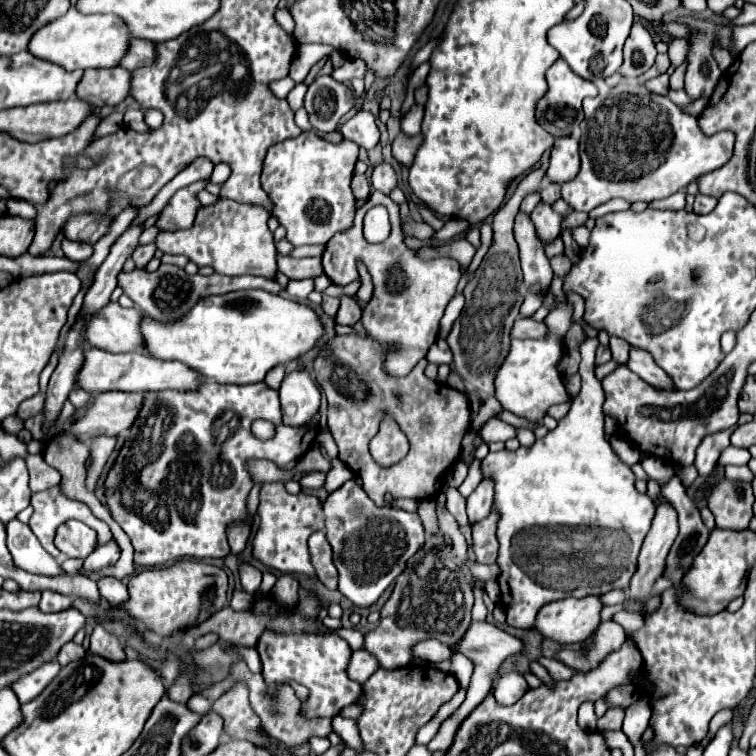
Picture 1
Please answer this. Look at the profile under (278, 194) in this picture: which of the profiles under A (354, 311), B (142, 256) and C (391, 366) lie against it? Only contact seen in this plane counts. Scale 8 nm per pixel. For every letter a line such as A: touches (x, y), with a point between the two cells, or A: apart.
A: apart
B: apart
C: touches (344, 230)

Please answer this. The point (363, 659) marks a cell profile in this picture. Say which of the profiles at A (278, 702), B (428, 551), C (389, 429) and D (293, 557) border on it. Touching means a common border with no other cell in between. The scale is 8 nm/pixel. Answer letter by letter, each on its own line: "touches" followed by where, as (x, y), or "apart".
A: apart
B: touches (372, 656)
C: apart
D: apart

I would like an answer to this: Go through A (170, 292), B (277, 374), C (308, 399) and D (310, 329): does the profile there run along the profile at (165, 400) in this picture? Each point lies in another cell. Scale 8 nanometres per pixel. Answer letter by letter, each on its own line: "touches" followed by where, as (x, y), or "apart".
A: apart
B: touches (269, 385)
C: touches (288, 424)
D: touches (231, 383)

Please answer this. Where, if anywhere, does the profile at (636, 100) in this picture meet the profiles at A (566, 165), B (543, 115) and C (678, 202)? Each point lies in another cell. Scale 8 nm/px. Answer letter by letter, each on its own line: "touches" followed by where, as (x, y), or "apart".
A: touches (579, 160)
B: touches (582, 108)
C: touches (666, 197)

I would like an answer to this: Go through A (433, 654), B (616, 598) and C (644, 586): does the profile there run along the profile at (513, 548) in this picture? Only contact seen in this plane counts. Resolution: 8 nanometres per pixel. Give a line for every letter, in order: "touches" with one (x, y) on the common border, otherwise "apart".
A: apart
B: touches (613, 589)
C: touches (640, 548)

